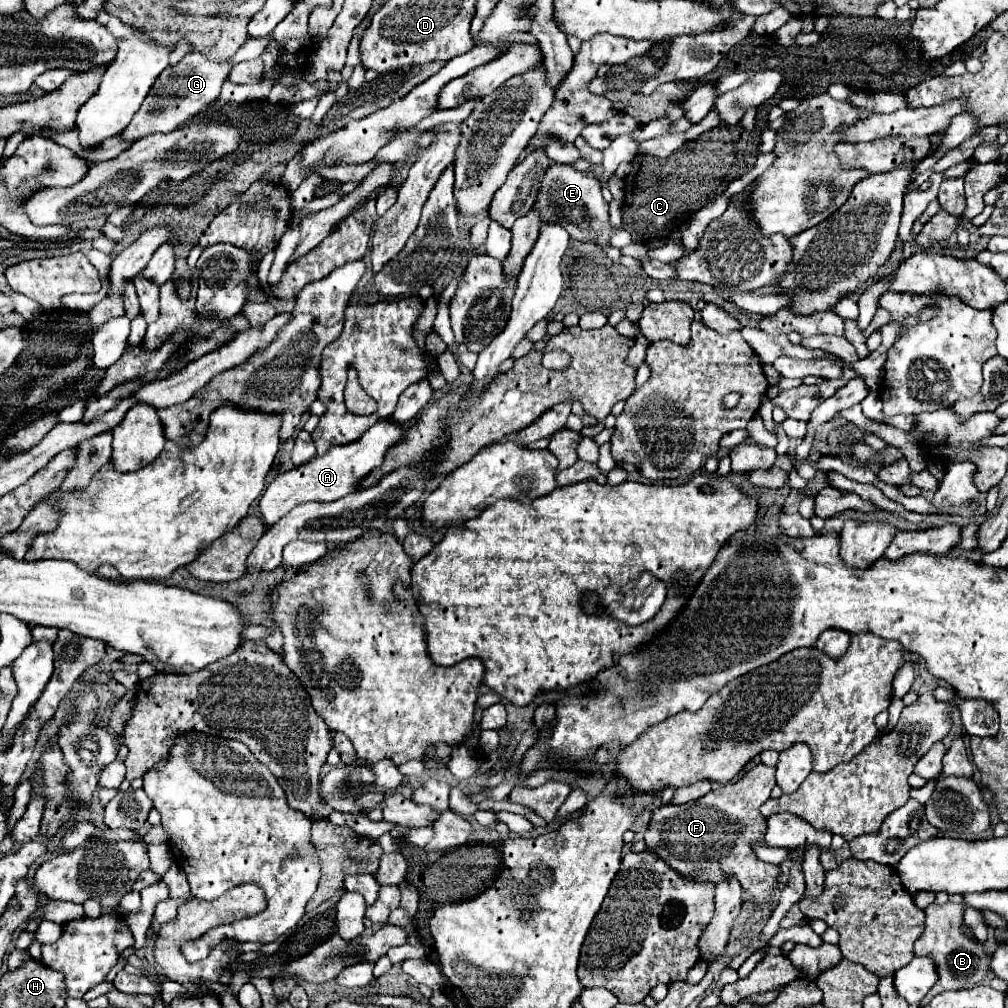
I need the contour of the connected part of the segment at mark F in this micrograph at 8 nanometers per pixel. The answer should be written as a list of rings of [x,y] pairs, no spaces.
[[[758,763],[746,771],[742,779],[724,785],[720,793],[710,793],[686,805],[662,805],[652,813],[650,827],[644,835],[646,847],[656,851],[670,867],[692,879],[718,883],[720,875],[736,875],[746,901],[770,895],[776,891],[782,871],[778,865],[758,861],[748,841],[764,837],[766,819],[760,815],[760,805],[770,799],[770,791],[776,785],[774,771],[774,767]]]

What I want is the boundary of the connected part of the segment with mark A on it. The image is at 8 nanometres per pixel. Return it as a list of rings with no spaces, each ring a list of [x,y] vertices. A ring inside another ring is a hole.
[[[384,419],[372,425],[358,441],[330,447],[330,451],[324,457],[314,457],[310,463],[298,469],[278,473],[260,499],[260,511],[266,521],[266,527],[272,527],[278,519],[288,515],[296,505],[304,505],[310,501],[332,501],[348,495],[348,491],[356,491],[360,479],[364,479],[368,471],[372,471],[384,461],[388,447],[398,443],[402,435],[404,435],[402,425],[394,423],[392,419]]]

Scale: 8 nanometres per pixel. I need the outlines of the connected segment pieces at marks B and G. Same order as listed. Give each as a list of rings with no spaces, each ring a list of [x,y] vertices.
[[[948,903],[948,905],[930,905],[926,909],[926,929],[924,933],[918,937],[916,945],[914,945],[914,955],[916,957],[930,957],[936,961],[938,965],[938,973],[940,979],[936,983],[936,987],[932,987],[928,991],[928,995],[922,999],[920,1007],[928,1005],[932,1001],[932,997],[936,997],[942,991],[950,991],[950,989],[970,989],[974,985],[980,985],[986,977],[986,973],[990,971],[988,967],[988,955],[984,953],[984,947],[980,941],[966,937],[960,931],[962,925],[962,915],[964,909],[958,903]]]
[[[186,55],[178,65],[168,67],[152,85],[148,99],[144,99],[140,111],[132,117],[130,125],[122,131],[124,141],[136,141],[150,133],[170,133],[178,125],[186,125],[196,113],[204,111],[218,95],[220,87],[230,71],[230,63],[208,63],[202,55]]]

